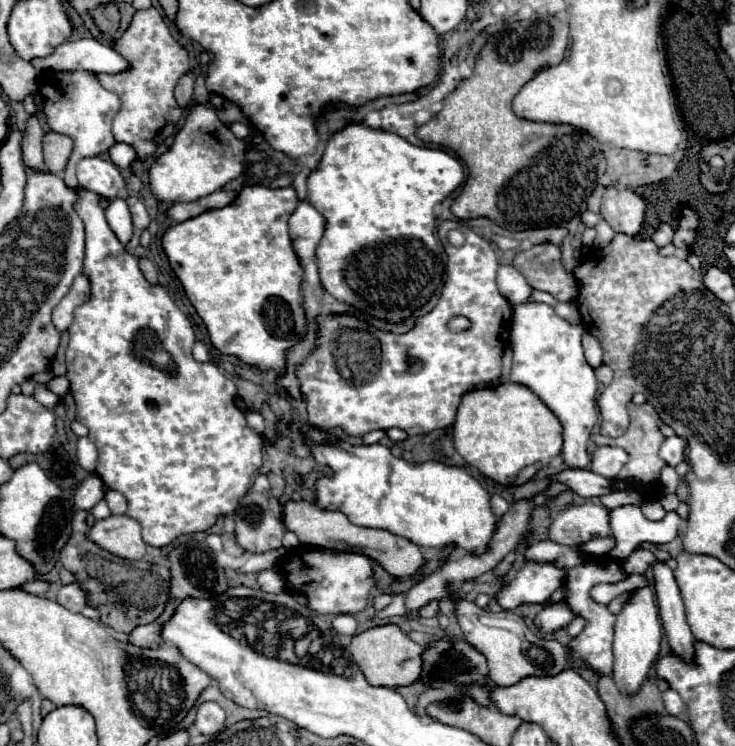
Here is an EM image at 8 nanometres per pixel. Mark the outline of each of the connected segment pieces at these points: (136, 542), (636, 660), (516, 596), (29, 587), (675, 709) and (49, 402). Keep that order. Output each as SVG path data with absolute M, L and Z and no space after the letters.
M110 515L96 521L88 537L102 549L122 559L142 559L146 553L140 525L128 515Z
M638 587L628 593L626 603L622 605L622 611L616 615L614 625L614 681L622 693L636 693L640 685L644 683L652 663L656 661L656 655L660 651L660 639L662 629L658 621L658 607L654 601L654 591L650 587Z
M526 563L520 573L510 581L500 593L498 593L498 603L502 609L514 609L516 605L522 603L546 603L552 593L564 583L564 569L556 569L556 565L540 565L540 563Z
M36 579L36 581L26 583L22 589L26 589L28 593L34 593L34 595L46 595L48 589L50 589L50 583L48 581L42 581L42 579Z
M674 689L664 691L664 693L662 693L662 701L664 701L664 707L666 707L666 711L668 711L670 715L678 715L678 713L682 711L682 707L684 707L680 695L678 695Z
M38 385L38 387L36 387L34 397L36 397L36 401L40 401L46 409L54 409L54 407L60 403L60 397L58 397L58 395L54 395L52 391L44 389L44 385Z

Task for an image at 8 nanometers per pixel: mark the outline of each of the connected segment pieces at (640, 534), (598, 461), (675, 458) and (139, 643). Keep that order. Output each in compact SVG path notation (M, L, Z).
M624 505L610 511L610 529L612 537L616 537L616 547L608 553L610 559L622 561L640 543L668 543L678 533L678 515L666 513L666 517L658 523L648 521L638 505Z
M596 447L596 451L592 453L590 471L598 473L602 477L614 479L614 477L618 477L618 473L626 461L628 461L628 455L620 447Z
M672 435L668 437L662 447L660 447L660 457L670 465L670 467L676 467L678 463L684 461L684 449L686 449L686 441L680 439L678 435Z
M162 621L150 623L150 625L138 625L136 629L132 629L128 633L128 643L136 645L136 647L144 647L144 649L156 649L162 643L160 625L162 625Z

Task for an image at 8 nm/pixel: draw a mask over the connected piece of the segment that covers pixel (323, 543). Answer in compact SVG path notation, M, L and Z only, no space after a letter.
M294 499L286 501L282 505L282 519L284 519L286 529L294 531L298 535L300 543L310 543L310 545L322 547L322 549L356 551L356 553L370 555L392 577L410 577L410 575L414 575L414 571L418 571L426 563L426 557L416 543L412 543L404 537L392 535L390 531L384 531L384 529L366 529L366 527L352 525L344 513L318 509L310 501L294 501Z

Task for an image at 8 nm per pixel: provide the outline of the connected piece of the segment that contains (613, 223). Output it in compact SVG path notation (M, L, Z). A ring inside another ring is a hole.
M626 187L606 189L600 205L602 217L616 233L638 235L644 221L644 199Z

